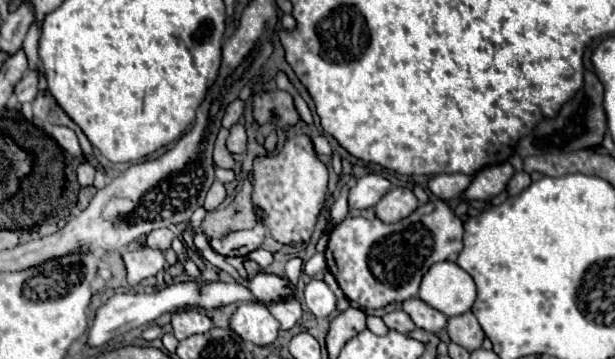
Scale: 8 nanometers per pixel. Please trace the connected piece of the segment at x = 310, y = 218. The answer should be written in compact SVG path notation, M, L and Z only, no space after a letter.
M293 136L279 154L261 156L253 164L253 204L265 210L263 230L283 244L307 242L317 224L327 194L329 170L317 158L309 136Z

